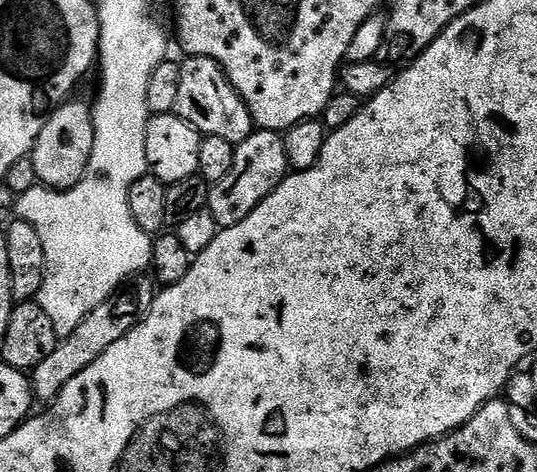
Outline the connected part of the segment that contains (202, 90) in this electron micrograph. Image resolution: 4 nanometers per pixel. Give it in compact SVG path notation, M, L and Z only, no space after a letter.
M184 57L179 62L181 84L177 88L177 104L174 113L204 136L221 136L236 144L244 142L256 129L249 108L233 88L231 81L216 62L208 58Z

